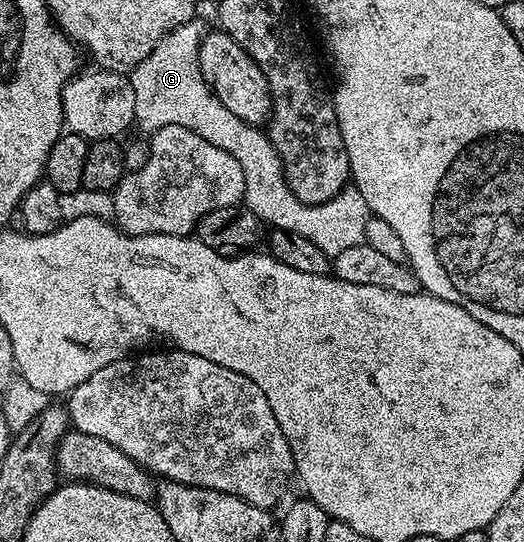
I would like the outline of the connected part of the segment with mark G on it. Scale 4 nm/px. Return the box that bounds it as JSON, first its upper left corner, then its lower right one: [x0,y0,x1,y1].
[129,19,372,258]

